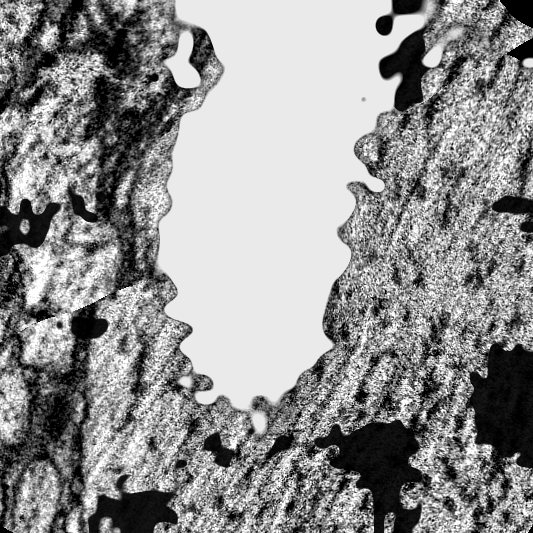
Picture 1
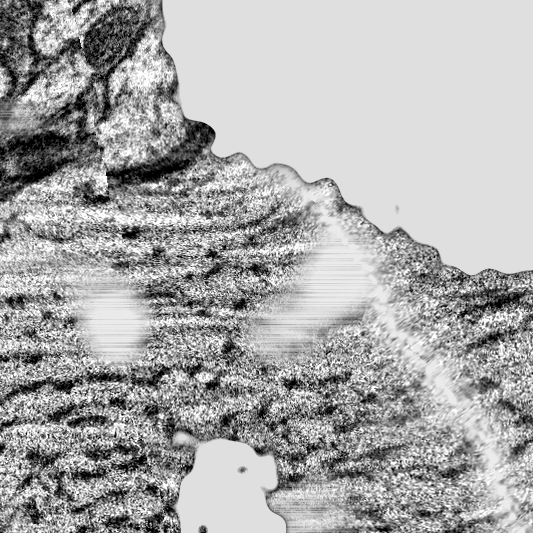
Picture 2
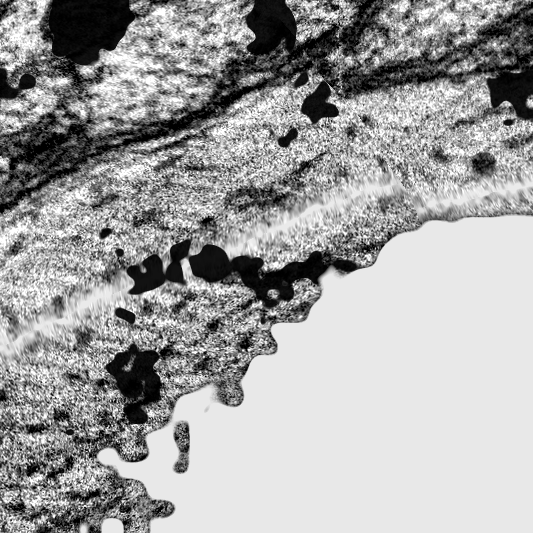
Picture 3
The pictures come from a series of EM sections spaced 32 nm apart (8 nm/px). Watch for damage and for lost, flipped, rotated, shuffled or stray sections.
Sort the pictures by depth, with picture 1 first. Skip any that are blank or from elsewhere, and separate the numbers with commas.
1, 3, 2

